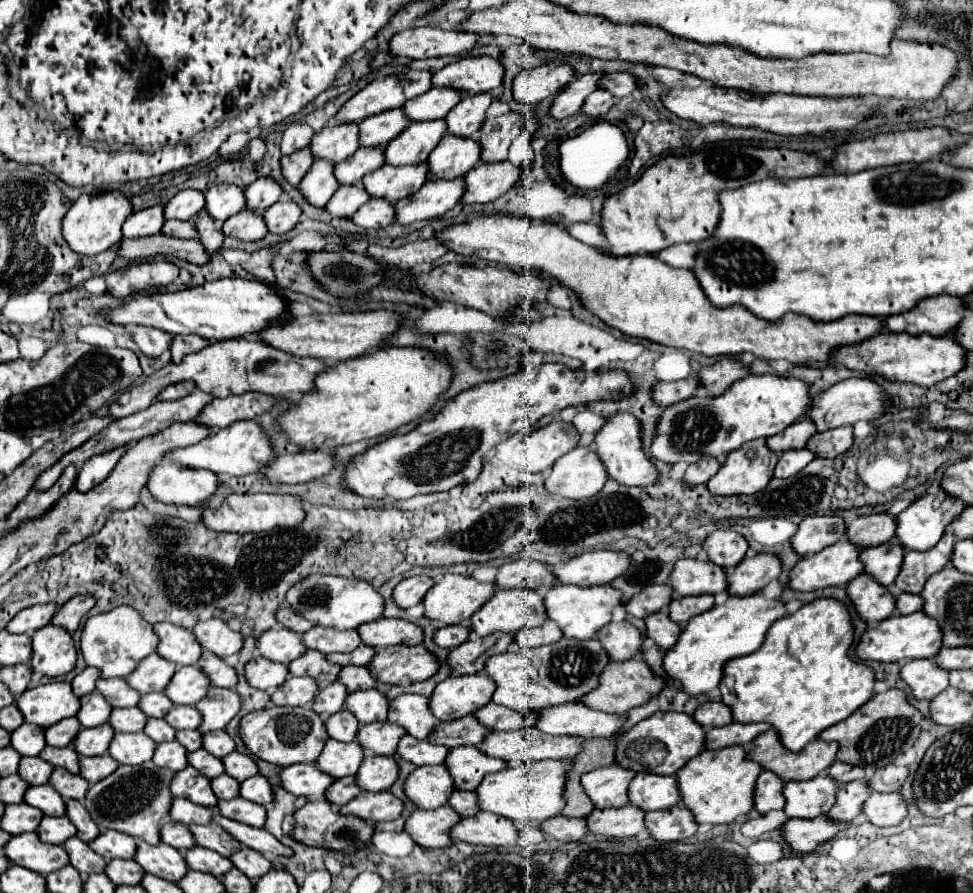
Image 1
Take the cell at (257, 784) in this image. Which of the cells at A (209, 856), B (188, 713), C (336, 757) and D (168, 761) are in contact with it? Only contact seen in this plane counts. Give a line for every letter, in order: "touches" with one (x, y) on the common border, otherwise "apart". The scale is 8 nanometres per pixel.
A: apart
B: apart
C: apart
D: apart

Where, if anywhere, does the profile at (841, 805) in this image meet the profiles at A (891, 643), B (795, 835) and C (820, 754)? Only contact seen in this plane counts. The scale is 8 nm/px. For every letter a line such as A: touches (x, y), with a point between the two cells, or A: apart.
A: apart
B: touches (833, 820)
C: apart

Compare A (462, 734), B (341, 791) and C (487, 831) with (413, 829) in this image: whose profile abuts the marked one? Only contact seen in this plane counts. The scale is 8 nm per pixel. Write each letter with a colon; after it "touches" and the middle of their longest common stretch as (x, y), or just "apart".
A: apart
B: apart
C: touches (451, 828)

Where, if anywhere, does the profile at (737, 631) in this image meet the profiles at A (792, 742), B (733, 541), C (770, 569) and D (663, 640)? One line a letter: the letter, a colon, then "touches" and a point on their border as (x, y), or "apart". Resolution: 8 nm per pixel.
A: touches (751, 652)
B: apart
C: touches (745, 595)
D: touches (676, 641)

